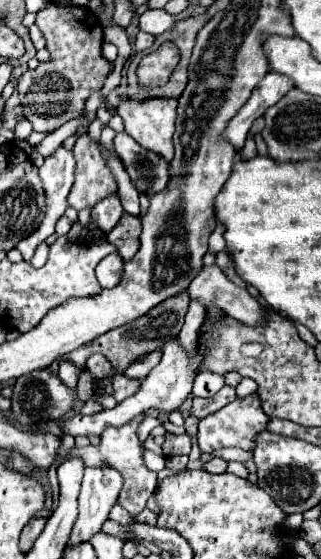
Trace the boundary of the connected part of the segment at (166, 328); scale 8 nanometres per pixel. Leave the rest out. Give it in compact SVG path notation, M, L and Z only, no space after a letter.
M188 292L176 294L174 298L162 302L162 306L156 306L154 310L150 310L150 314L144 314L142 318L138 318L138 322L128 326L128 332L126 332L126 326L120 326L118 330L110 330L108 334L102 334L96 340L88 342L86 346L80 346L78 350L66 354L66 360L72 360L74 364L84 368L84 362L88 360L88 356L94 354L94 352L100 352L100 354L104 354L112 362L112 366L118 372L122 372L136 358L140 358L144 354L150 354L156 348L162 348L162 344L166 344L166 342L170 342L170 340L174 340L178 336L178 332L182 330L182 324L184 324L184 314L188 310L188 304L190 304Z

